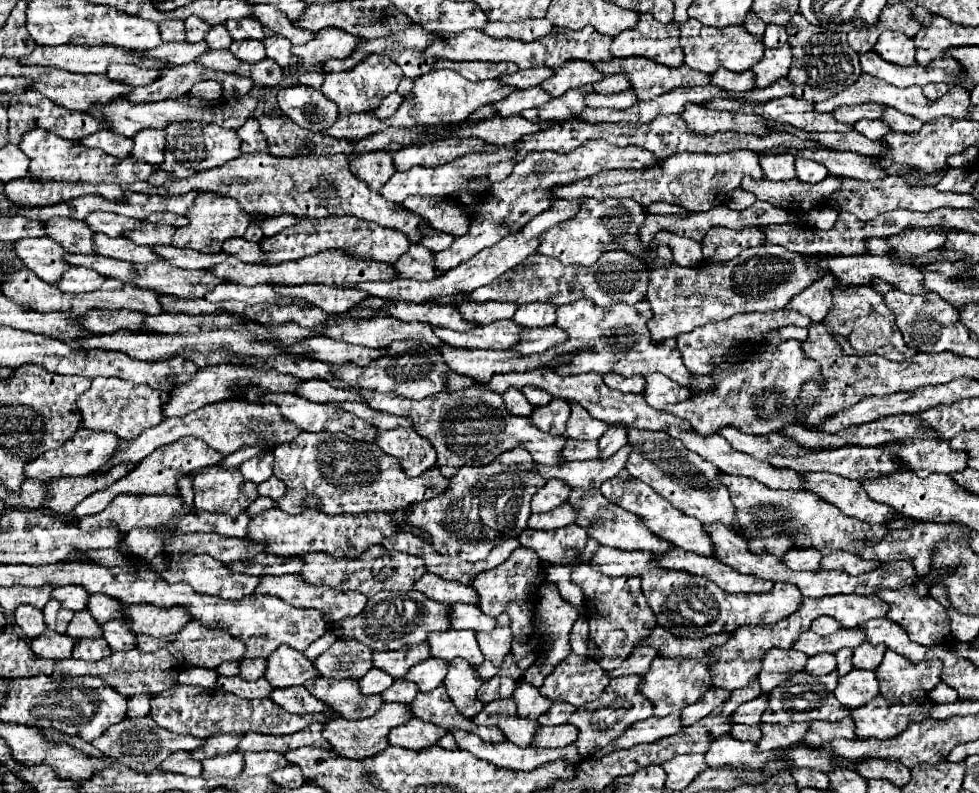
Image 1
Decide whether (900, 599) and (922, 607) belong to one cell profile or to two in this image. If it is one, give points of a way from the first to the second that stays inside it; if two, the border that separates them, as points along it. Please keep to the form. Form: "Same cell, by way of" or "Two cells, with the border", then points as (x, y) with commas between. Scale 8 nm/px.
Same cell, by way of (911, 602)

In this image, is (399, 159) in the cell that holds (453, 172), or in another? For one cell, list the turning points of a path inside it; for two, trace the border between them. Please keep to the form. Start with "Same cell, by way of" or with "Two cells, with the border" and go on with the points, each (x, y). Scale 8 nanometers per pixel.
Two cells, with the border (396, 171), (406, 172), (415, 166), (437, 167), (456, 160), (458, 157), (465, 156), (465, 154), (483, 151)

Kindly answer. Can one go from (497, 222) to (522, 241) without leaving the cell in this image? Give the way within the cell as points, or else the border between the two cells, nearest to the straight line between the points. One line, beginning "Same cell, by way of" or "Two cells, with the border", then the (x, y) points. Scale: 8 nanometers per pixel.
Two cells, with the border (475, 255), (481, 252), (481, 250), (500, 242), (503, 238), (517, 233), (525, 224), (536, 218), (537, 214), (545, 213), (545, 210), (547, 210)

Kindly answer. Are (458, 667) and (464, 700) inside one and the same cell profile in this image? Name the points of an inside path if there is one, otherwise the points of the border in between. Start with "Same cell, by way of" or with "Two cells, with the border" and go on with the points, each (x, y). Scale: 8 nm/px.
Same cell, by way of (463, 683)

